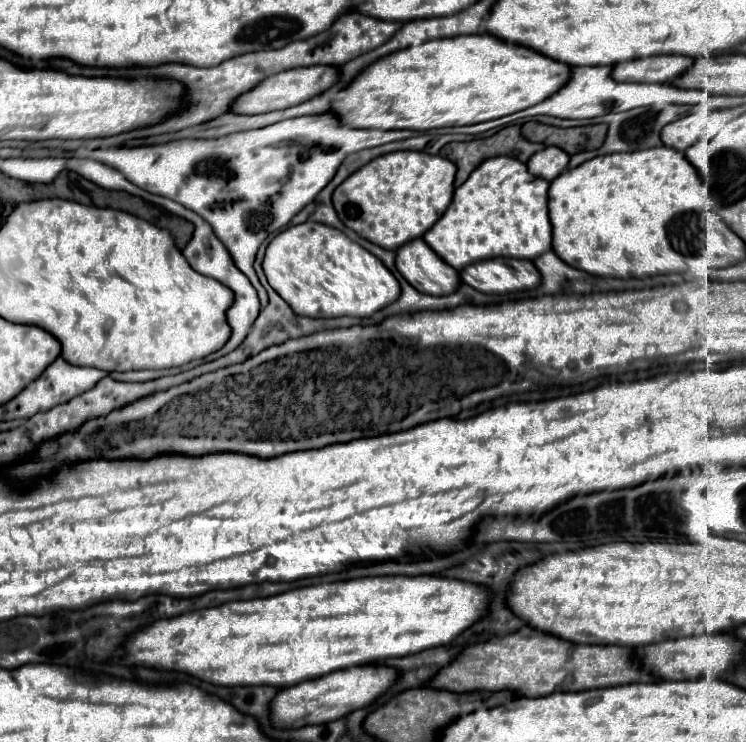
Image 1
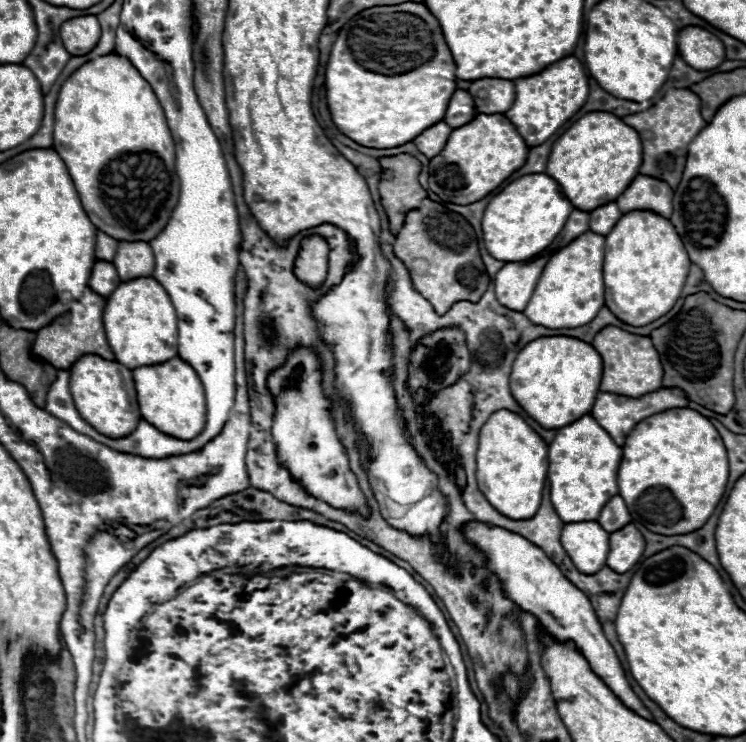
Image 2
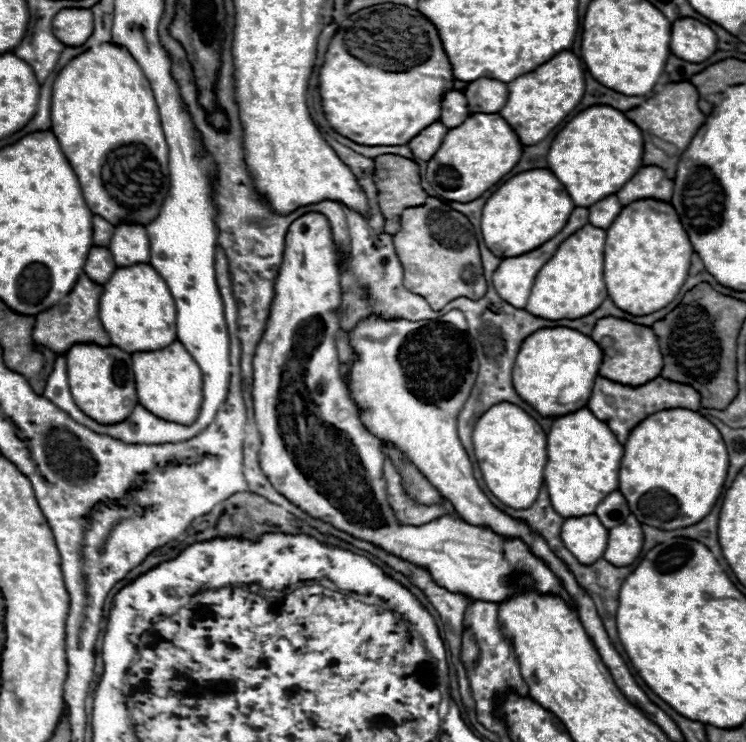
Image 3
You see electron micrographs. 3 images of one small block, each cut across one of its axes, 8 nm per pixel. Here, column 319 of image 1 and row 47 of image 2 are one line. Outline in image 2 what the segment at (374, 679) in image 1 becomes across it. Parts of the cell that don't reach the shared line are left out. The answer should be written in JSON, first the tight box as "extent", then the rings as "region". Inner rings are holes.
{"extent":[678,26,726,70],"region":[[[686,26],[678,32],[678,54],[696,70],[714,70],[726,60],[724,44],[698,26]]]}

